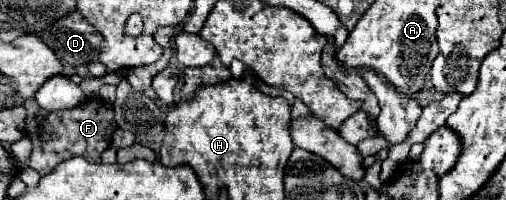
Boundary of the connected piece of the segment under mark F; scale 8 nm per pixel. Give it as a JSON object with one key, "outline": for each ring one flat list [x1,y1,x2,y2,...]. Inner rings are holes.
{"outline":[[87,97,83,103,79,103,73,109,65,109,65,111,43,111,39,109,37,101,23,101,25,109,27,109,27,137,33,143,31,149,31,157,29,157,29,167,33,167,39,175,47,175,53,171,53,167,57,167,61,161,65,161,67,157,85,157,91,163,97,163,101,153,111,145,111,137,113,131,117,129,115,123,115,111,111,105,105,103,105,99,97,97]]}

